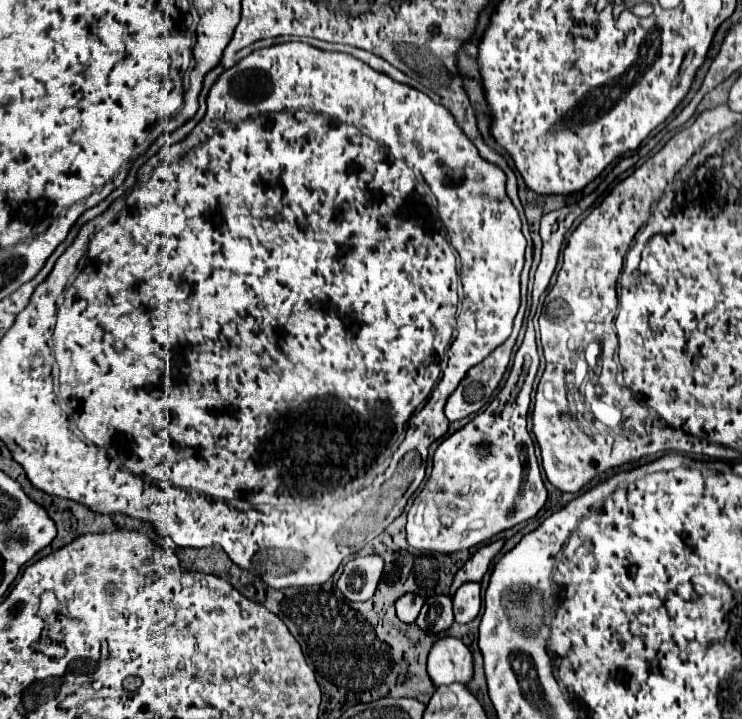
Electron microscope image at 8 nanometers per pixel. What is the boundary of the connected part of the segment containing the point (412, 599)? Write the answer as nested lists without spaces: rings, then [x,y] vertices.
[[[403,594],[397,602],[395,602],[395,608],[397,608],[397,616],[399,620],[403,622],[415,622],[421,606],[423,606],[425,598],[421,594]]]

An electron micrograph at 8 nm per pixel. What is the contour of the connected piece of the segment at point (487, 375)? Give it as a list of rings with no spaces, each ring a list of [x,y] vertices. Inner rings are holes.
[[[513,330],[513,334],[507,338],[505,344],[495,348],[481,364],[473,366],[465,374],[465,378],[459,382],[455,392],[447,398],[445,416],[449,422],[467,418],[469,414],[477,414],[481,408],[489,404],[493,392],[497,390],[507,370],[515,338],[517,338],[517,330]]]

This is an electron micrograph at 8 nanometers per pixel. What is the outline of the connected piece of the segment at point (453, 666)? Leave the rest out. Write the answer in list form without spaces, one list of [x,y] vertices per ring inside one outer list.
[[[441,636],[429,652],[427,670],[435,686],[453,682],[467,684],[473,676],[473,658],[469,648],[459,638]]]

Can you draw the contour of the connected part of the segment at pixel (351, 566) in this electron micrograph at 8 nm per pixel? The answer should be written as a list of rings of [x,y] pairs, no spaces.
[[[379,554],[357,556],[349,560],[337,582],[339,590],[353,602],[369,600],[385,574],[385,560]]]

